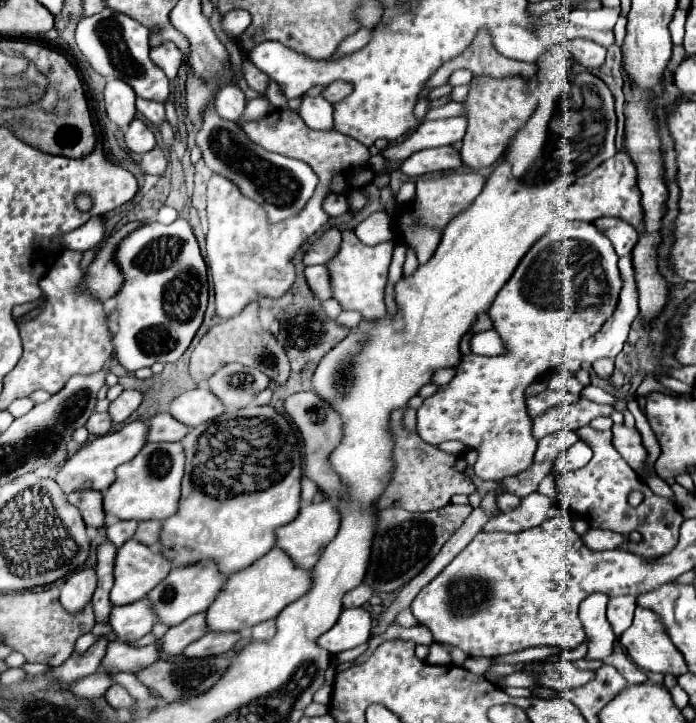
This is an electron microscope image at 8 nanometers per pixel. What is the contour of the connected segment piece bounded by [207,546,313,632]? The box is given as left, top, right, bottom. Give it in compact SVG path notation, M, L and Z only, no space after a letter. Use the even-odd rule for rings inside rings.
M271 548L261 560L241 572L233 572L215 602L207 610L207 626L213 632L239 632L245 626L255 626L259 622L277 618L277 614L303 596L311 588L311 572L295 566L295 562L279 548Z

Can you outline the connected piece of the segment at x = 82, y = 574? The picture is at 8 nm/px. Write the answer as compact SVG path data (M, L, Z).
M79 568L71 572L61 586L61 604L67 612L79 612L85 604L91 602L91 596L97 588L95 568Z

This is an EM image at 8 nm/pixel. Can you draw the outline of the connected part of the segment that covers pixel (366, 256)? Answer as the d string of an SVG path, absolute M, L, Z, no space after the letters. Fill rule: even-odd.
M343 230L343 242L339 252L327 262L331 276L333 298L341 304L343 310L355 310L363 320L381 320L385 316L383 290L387 284L387 270L391 264L391 254L395 248L393 240L381 242L377 246L365 246L353 230Z

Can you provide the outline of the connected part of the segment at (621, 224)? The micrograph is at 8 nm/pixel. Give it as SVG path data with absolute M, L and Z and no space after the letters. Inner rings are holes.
M603 216L595 220L595 226L603 230L605 236L611 240L617 256L631 254L631 248L635 246L635 240L637 240L637 230L629 222L615 218L615 216Z

